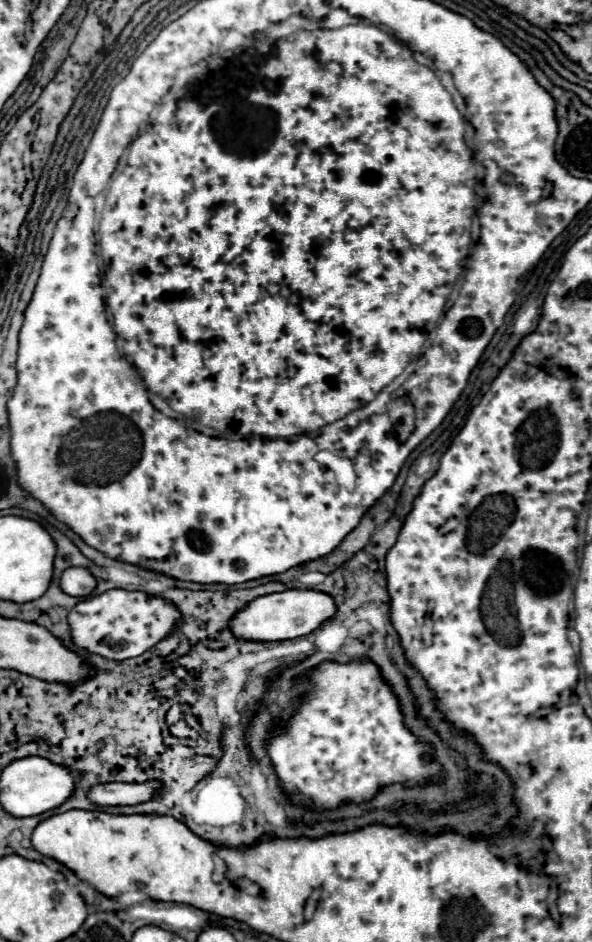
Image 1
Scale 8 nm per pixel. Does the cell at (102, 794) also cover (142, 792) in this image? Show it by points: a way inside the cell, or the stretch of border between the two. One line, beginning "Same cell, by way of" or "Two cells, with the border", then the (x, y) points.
Same cell, by way of (103, 795)

